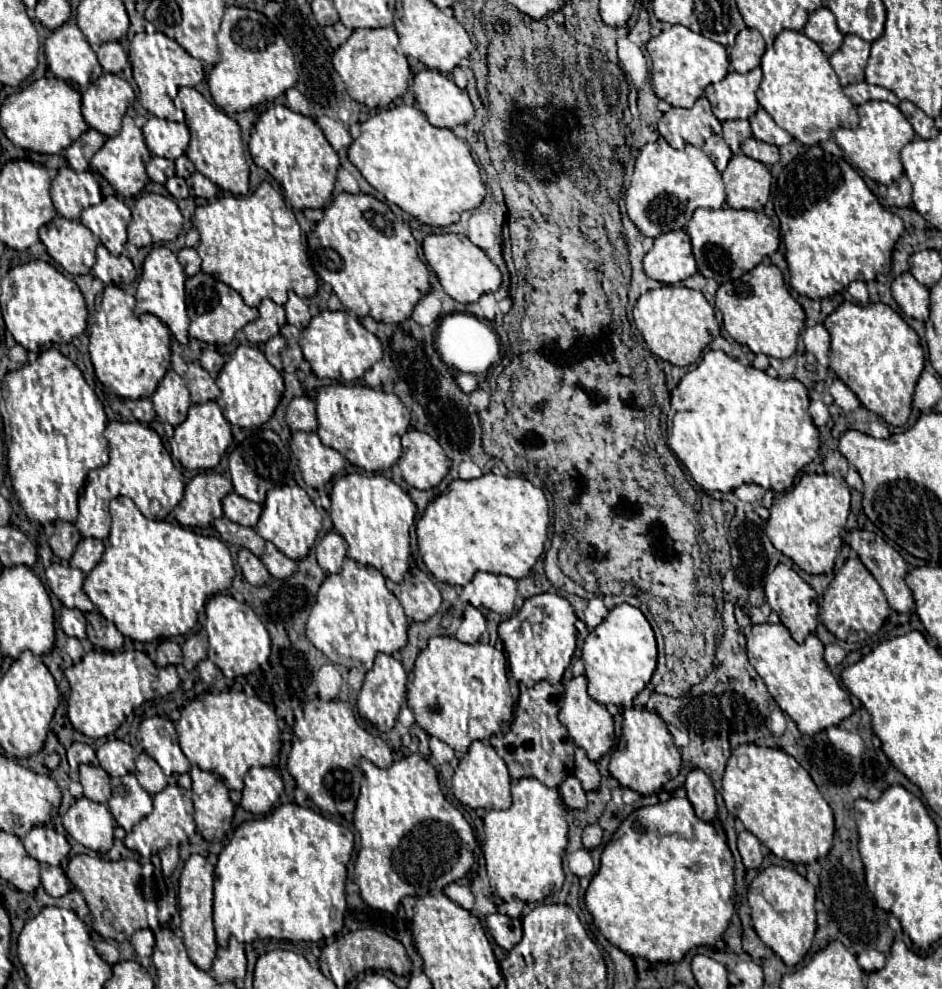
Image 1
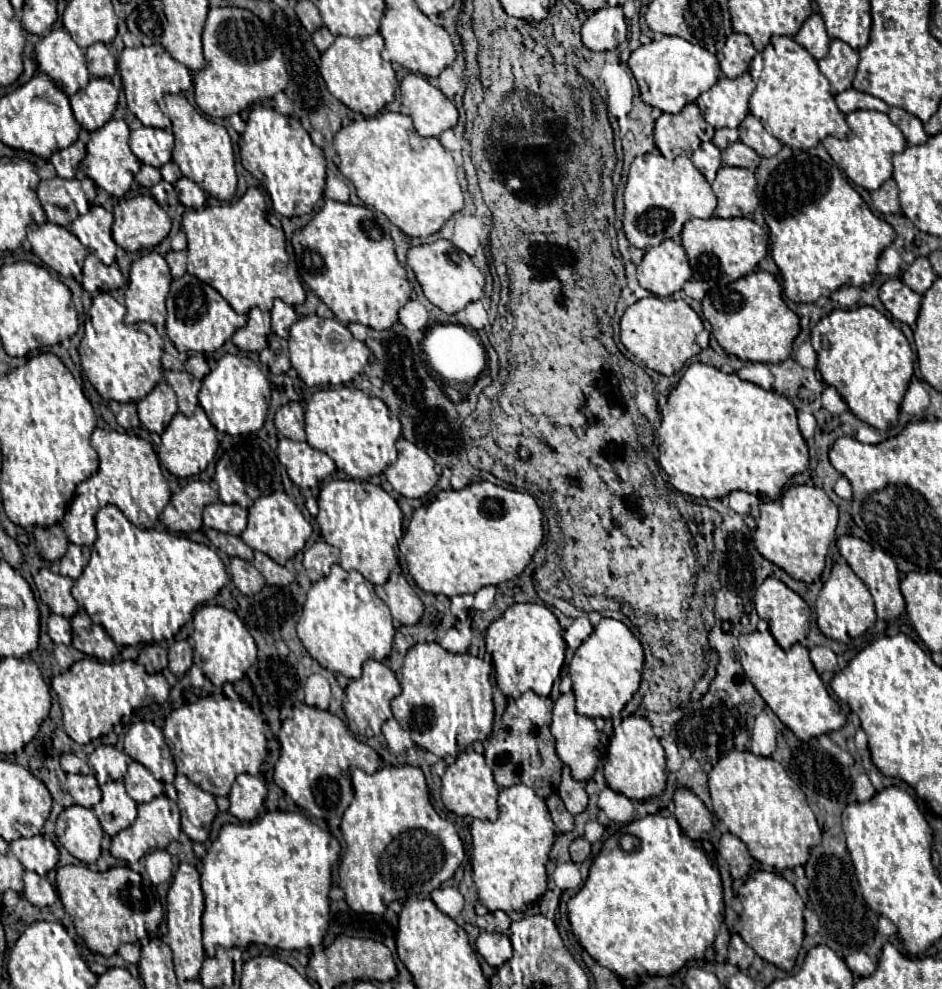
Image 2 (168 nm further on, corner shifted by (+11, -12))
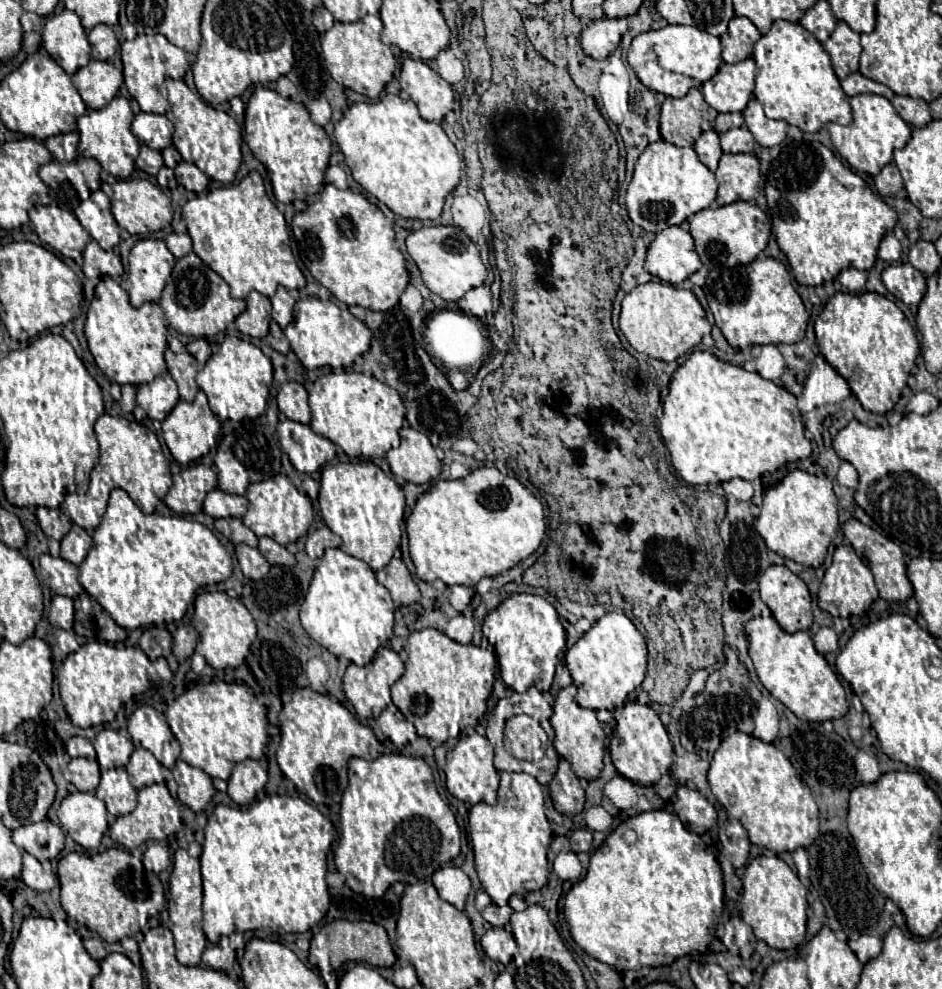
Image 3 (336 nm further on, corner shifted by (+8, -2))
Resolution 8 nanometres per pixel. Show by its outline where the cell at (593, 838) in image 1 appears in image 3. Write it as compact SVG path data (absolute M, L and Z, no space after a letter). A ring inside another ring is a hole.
M573 830L569 840L571 840L571 850L575 854L591 850L591 830Z

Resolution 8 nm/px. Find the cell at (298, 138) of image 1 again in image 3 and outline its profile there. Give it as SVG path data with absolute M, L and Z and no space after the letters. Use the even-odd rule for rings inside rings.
M255 88L247 102L243 123L243 139L257 160L267 166L273 194L279 202L305 200L323 188L323 178L331 154L331 140L321 126L317 126L301 102L283 98L271 88Z

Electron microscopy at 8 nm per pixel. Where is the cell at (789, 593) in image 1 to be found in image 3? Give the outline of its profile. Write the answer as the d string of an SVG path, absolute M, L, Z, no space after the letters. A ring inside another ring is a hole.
M769 566L759 578L759 592L785 632L809 630L813 622L809 590L787 566Z

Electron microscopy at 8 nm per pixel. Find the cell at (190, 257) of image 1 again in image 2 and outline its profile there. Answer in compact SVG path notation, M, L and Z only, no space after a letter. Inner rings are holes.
M168 252L166 254L166 262L168 262L168 268L172 272L174 278L180 278L186 274L186 252Z

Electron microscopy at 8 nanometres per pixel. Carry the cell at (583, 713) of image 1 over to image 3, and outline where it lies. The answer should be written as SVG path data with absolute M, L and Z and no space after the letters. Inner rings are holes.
M571 684L571 686L563 688L555 698L553 716L551 716L551 726L555 730L553 746L559 752L559 756L563 756L571 764L571 770L581 780L587 780L589 782L589 780L599 778L599 774L603 770L605 734L603 734L603 728L601 728L595 712L589 710L589 708L581 708L575 702L575 694L577 694L577 688Z

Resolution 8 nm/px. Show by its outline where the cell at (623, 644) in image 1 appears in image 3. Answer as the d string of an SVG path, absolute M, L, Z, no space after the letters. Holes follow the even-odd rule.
M621 612L599 618L565 654L565 666L577 686L577 704L591 710L615 710L623 706L629 692L641 686L647 672L647 646L643 634Z

